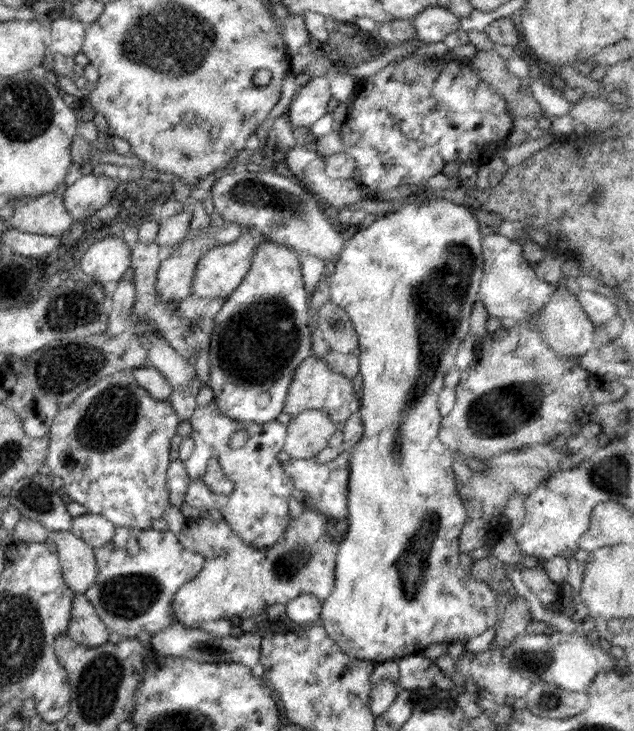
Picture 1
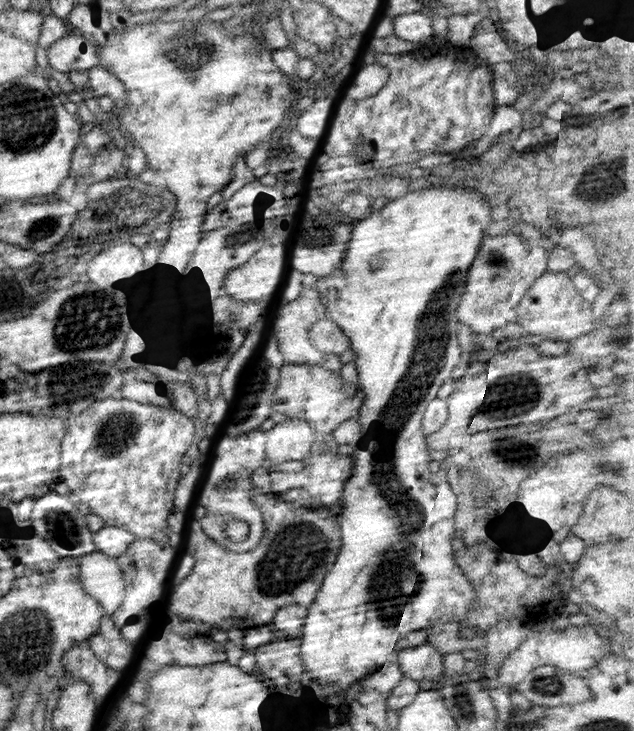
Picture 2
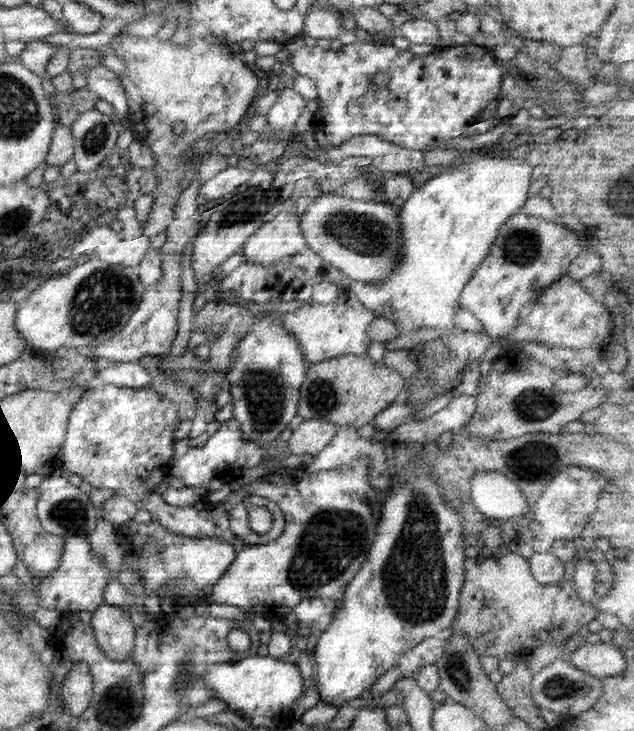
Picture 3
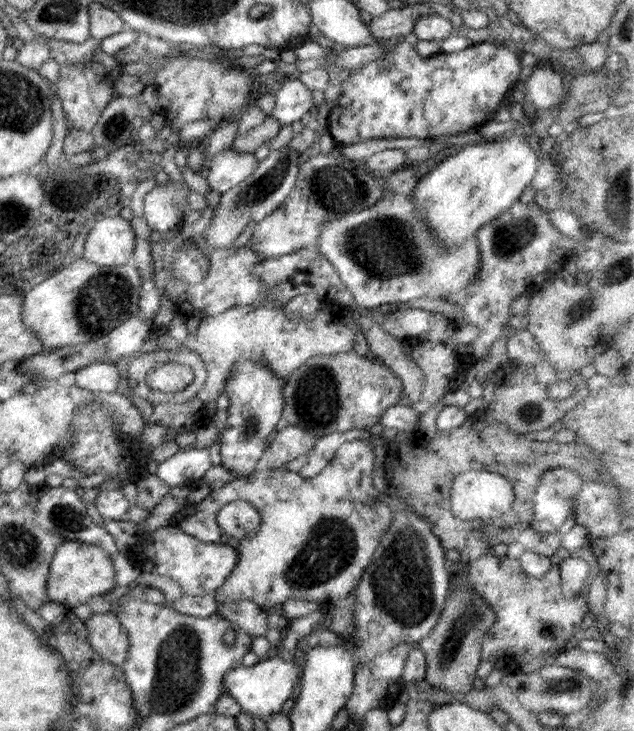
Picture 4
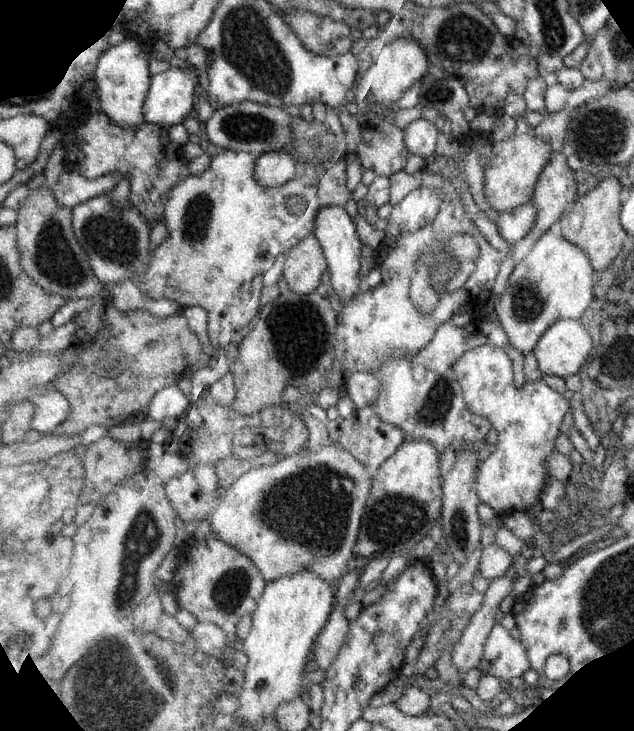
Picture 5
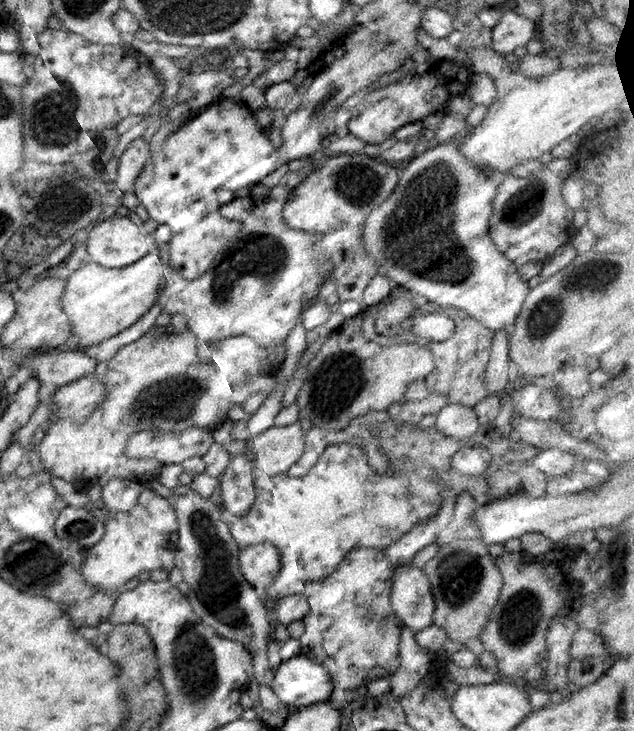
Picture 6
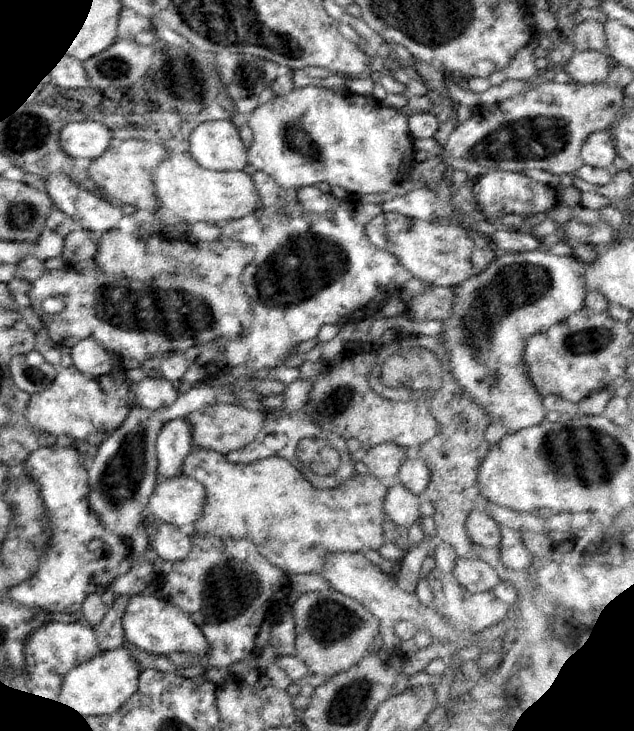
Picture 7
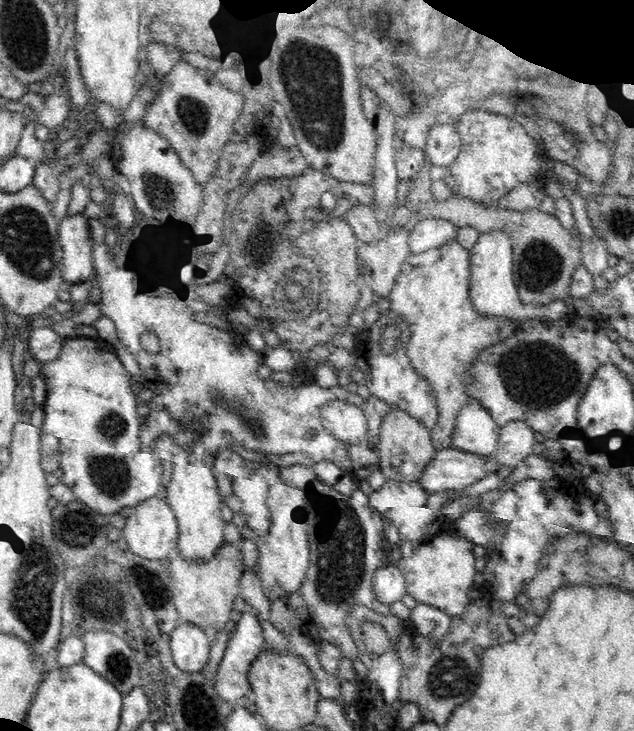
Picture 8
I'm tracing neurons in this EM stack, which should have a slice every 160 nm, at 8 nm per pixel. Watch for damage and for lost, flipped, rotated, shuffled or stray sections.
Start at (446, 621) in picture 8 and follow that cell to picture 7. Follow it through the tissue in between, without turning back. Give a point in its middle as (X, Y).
(32, 374)

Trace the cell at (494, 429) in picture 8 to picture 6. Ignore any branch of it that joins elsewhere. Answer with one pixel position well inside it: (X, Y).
(260, 564)

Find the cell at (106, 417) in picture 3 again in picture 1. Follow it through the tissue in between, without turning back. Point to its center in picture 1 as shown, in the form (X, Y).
(110, 451)

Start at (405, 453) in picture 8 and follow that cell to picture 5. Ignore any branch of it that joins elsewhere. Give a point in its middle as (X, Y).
(304, 266)

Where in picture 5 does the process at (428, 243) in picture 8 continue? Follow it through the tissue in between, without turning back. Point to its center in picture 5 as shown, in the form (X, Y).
(167, 403)

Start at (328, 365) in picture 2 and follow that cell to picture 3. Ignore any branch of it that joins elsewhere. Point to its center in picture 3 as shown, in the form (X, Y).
(340, 329)

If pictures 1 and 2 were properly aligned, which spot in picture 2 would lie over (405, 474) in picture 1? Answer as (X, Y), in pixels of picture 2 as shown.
(393, 480)

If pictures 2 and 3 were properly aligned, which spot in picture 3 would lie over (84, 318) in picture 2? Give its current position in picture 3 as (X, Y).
(89, 300)

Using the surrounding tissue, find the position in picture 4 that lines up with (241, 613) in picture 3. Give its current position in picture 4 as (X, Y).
(229, 617)

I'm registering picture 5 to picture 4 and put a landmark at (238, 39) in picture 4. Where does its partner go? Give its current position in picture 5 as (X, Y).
(569, 584)

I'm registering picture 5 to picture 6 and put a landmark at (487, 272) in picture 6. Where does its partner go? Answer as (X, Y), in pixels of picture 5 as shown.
(225, 524)

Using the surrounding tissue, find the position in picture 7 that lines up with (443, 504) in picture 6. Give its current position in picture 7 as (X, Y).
(350, 559)

